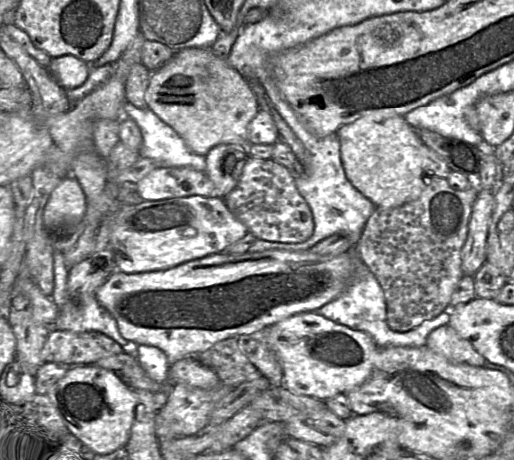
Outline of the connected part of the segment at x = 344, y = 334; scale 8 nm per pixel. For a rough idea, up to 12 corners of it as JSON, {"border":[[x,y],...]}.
{"border":[[316,312],[267,329],[282,387],[320,401],[361,386],[378,346]]}

